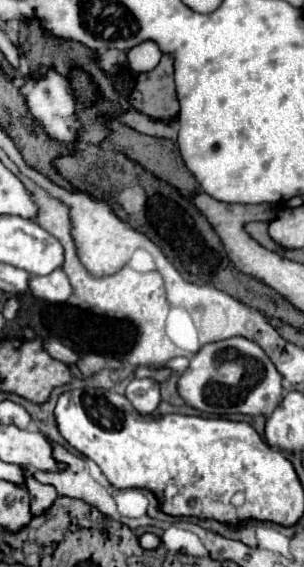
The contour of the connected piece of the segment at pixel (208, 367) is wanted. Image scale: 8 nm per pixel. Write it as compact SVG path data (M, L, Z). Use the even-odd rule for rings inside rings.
M231 337L225 341L209 343L201 347L199 353L193 355L189 367L179 375L177 393L189 407L201 413L209 415L243 413L243 415L269 417L283 399L281 379L283 377L277 373L275 365L257 343L245 337ZM207 389L209 401L205 399Z

